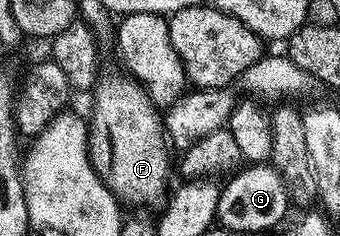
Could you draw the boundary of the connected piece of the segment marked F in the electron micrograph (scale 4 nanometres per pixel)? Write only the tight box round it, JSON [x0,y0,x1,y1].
[87,73,175,206]

